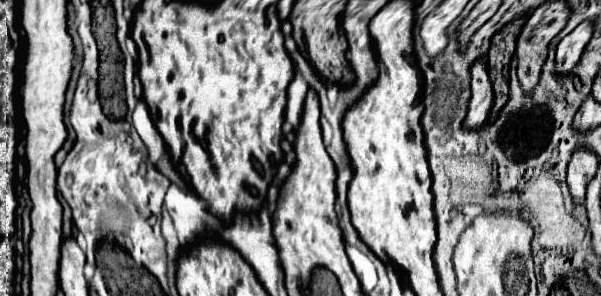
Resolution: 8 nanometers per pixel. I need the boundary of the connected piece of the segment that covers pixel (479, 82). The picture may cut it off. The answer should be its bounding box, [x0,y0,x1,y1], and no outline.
[463,61,493,131]

